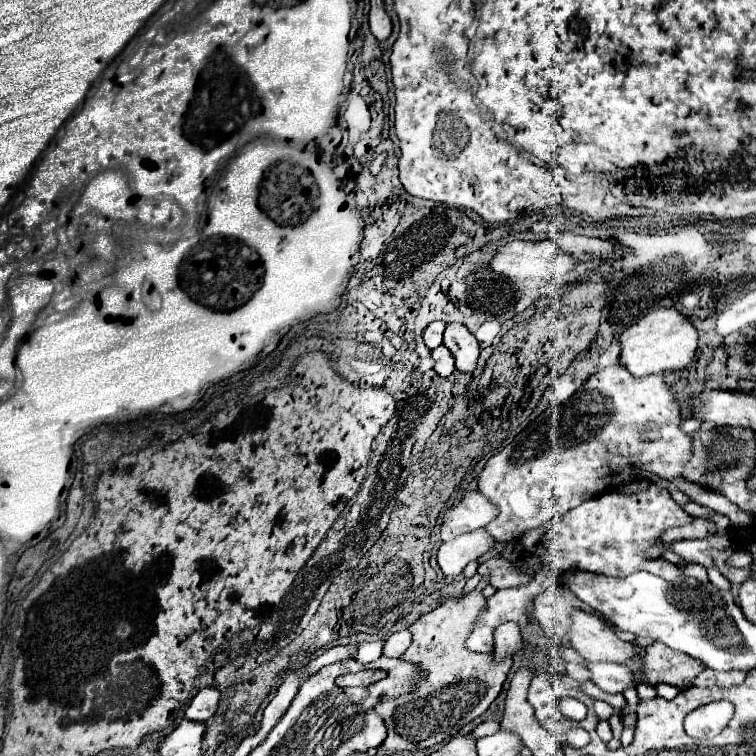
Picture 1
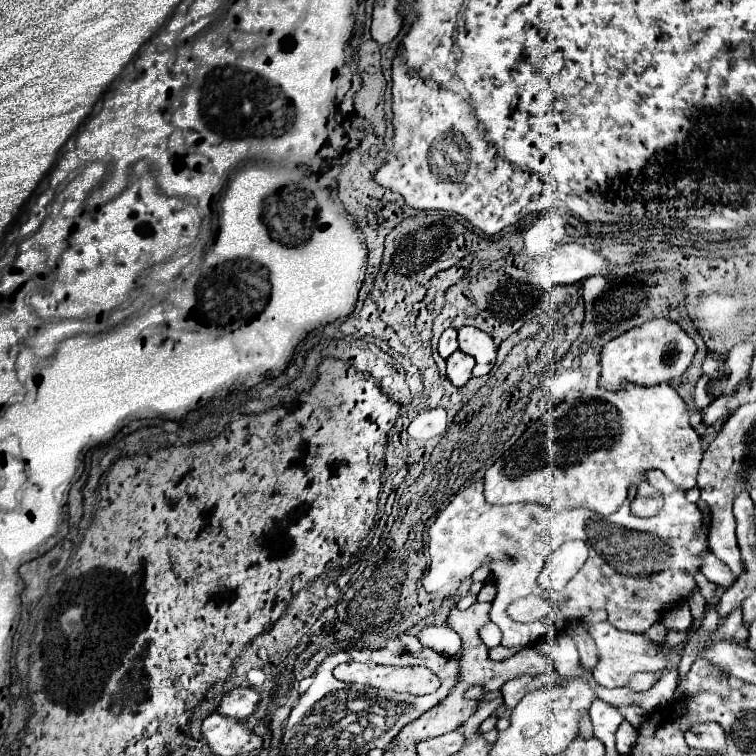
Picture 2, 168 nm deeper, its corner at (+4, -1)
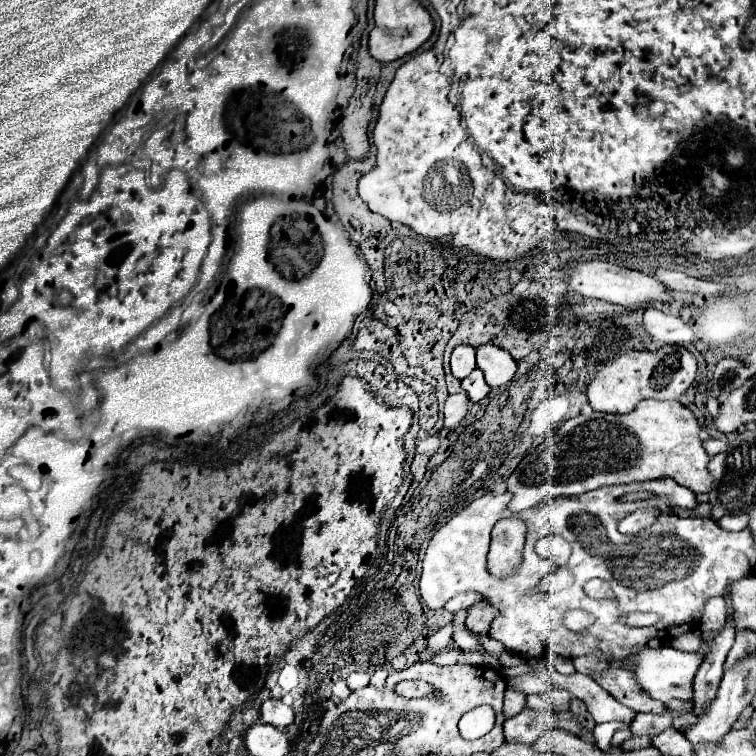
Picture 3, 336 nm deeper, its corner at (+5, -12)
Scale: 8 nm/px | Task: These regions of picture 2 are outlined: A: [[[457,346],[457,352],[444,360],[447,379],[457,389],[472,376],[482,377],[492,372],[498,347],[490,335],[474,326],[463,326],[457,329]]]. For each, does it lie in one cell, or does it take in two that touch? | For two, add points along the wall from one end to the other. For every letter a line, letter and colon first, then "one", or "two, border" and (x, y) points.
A: two, border (458, 350), (468, 354), (474, 360), (470, 370), (471, 376)

